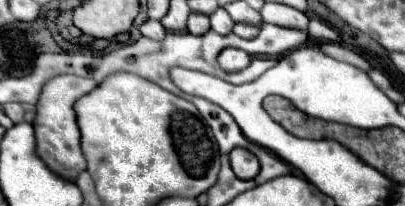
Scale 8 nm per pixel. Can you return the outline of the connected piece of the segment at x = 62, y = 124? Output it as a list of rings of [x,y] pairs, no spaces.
[[[61,74],[61,76],[55,76],[45,82],[41,96],[37,100],[37,112],[35,112],[35,120],[33,120],[35,152],[47,164],[47,168],[51,172],[59,174],[61,178],[65,178],[69,182],[75,182],[77,176],[85,170],[85,158],[83,158],[81,146],[79,146],[81,134],[79,134],[79,128],[75,122],[73,104],[75,104],[75,100],[79,100],[81,96],[91,92],[95,86],[97,86],[95,80]]]

